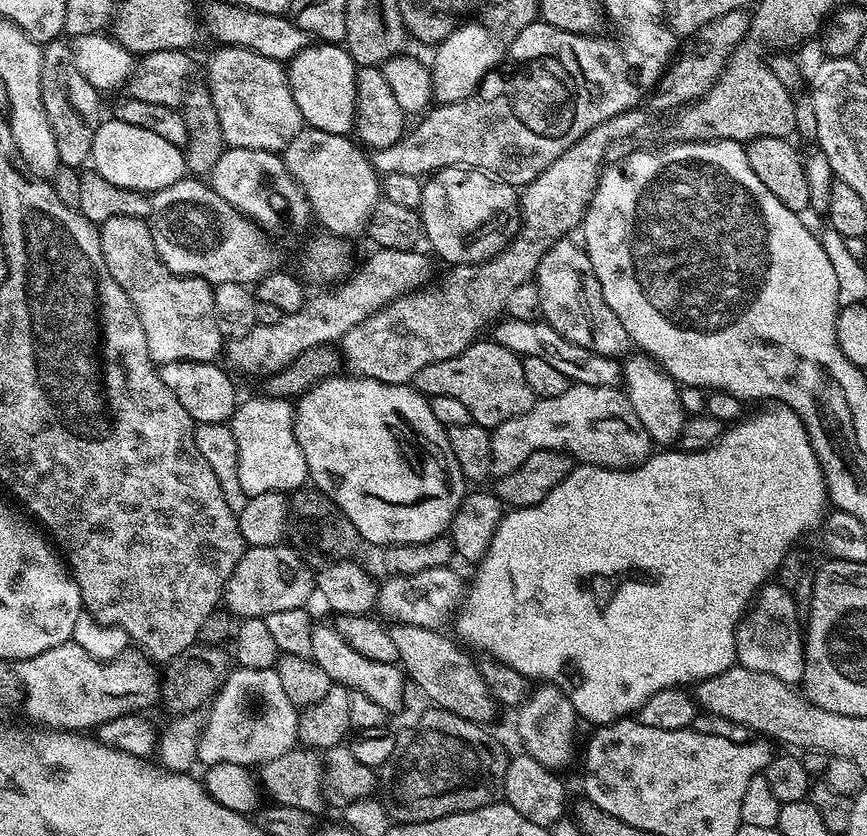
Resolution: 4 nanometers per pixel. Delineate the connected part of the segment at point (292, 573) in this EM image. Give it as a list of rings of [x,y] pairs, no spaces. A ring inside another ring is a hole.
[[[283,543],[274,546],[245,547],[234,574],[224,587],[222,604],[237,618],[249,616],[266,617],[277,610],[304,608],[307,600],[314,596],[314,572],[292,548],[284,548]]]

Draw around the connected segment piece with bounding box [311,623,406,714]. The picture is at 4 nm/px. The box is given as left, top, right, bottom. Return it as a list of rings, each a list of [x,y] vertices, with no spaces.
[[[317,623],[313,627],[311,659],[322,666],[326,674],[330,674],[333,684],[343,684],[353,692],[361,692],[368,698],[374,698],[374,702],[381,704],[390,714],[396,714],[404,704],[405,673],[396,664],[374,662],[363,654],[358,654],[358,650],[354,650],[354,646],[350,646],[350,642],[346,642],[346,638],[342,638],[342,634],[331,623]]]

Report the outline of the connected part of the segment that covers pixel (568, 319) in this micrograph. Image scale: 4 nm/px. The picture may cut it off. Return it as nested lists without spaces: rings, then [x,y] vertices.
[[[565,238],[550,246],[536,268],[534,283],[540,291],[543,319],[551,328],[558,330],[558,334],[578,346],[586,346],[586,350],[594,354],[619,357],[629,351],[630,341],[626,330],[622,322],[618,322],[618,314],[606,306],[594,266],[590,266],[587,252],[577,241],[575,244],[572,238]]]

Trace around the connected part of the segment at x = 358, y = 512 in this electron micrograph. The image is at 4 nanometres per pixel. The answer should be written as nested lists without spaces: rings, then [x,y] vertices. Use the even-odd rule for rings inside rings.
[[[344,374],[318,382],[295,401],[296,437],[306,458],[308,480],[338,505],[354,526],[356,536],[368,544],[430,542],[430,538],[451,529],[454,514],[464,501],[466,481],[454,450],[450,450],[448,429],[434,418],[428,401],[429,397],[408,384],[387,384]]]

